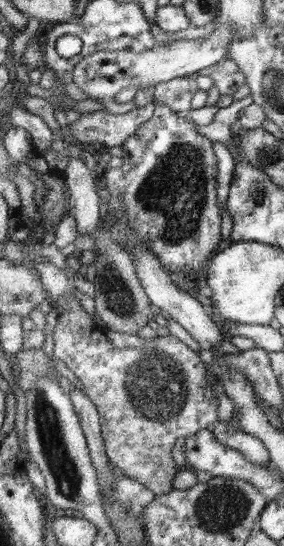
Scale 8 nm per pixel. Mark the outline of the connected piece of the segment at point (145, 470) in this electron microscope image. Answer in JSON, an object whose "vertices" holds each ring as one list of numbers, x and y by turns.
{"vertices":[[73,294,55,298,53,306,58,314,57,325,52,332,53,357,65,362,67,368,75,373,85,388,85,394,95,404,110,463,125,476,146,485,157,496,171,492,177,474,177,463,171,455,175,443,179,438,187,438,203,431,203,428,211,427,211,422,217,420,217,400,205,380,205,364,199,354,173,335,147,339,139,349,119,349]]}

